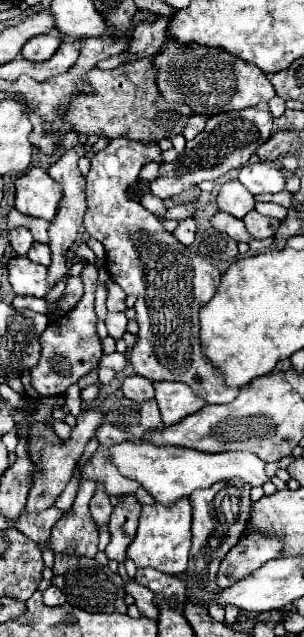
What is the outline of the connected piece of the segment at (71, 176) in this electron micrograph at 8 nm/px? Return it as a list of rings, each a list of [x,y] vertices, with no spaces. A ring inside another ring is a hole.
[[[67,151],[55,165],[49,167],[49,175],[63,187],[63,197],[61,197],[61,205],[57,207],[57,215],[53,217],[51,225],[49,225],[49,247],[51,247],[51,265],[47,271],[47,279],[49,285],[55,287],[67,273],[67,261],[65,261],[65,253],[69,251],[69,247],[73,245],[73,241],[77,239],[81,225],[83,225],[83,215],[85,215],[85,179],[77,167],[77,153],[75,151]]]

